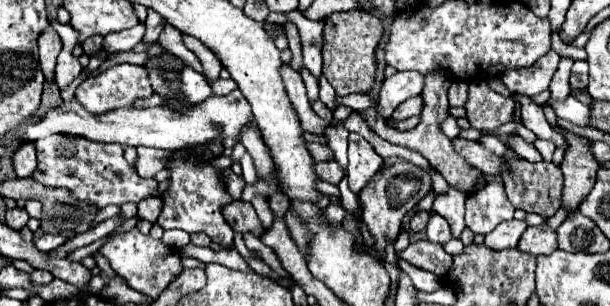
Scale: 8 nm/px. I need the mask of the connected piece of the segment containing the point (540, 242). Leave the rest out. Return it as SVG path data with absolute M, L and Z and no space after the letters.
M548 224L530 226L522 234L518 248L522 252L534 254L534 256L538 256L538 254L550 254L550 252L554 252L558 248L558 244L556 244L556 232Z

